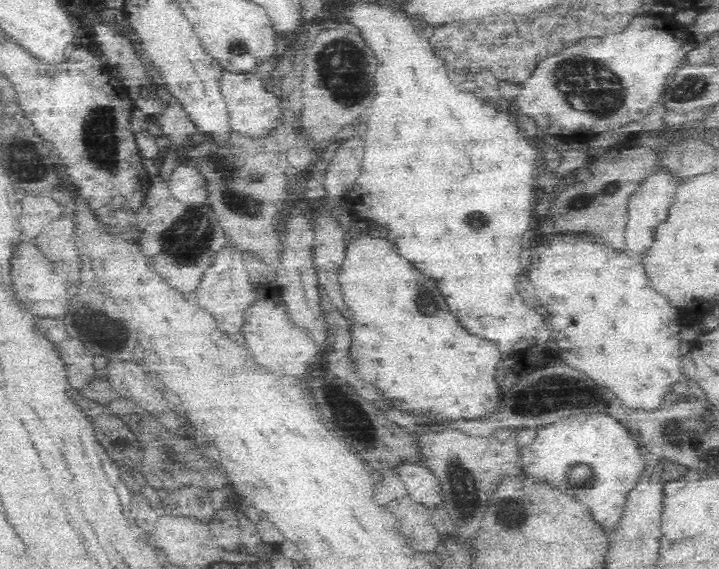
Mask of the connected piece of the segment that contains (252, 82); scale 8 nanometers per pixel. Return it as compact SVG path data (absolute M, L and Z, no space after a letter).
M225 70L221 78L222 94L225 98L232 133L237 136L264 138L281 122L280 106L274 93L264 88L264 79L251 73L230 73Z

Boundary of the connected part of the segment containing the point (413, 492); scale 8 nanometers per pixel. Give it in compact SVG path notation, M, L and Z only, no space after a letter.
M404 462L400 466L394 468L394 472L400 476L400 480L406 484L406 492L408 492L408 498L420 502L420 504L426 504L426 506L434 506L434 504L440 504L440 498L442 498L442 492L440 492L440 484L438 484L438 478L432 476L432 472L429 468L426 470L424 466L420 464L414 464L414 462Z

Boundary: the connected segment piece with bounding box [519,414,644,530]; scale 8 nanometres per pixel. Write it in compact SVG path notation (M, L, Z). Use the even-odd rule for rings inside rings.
M584 414L540 427L536 438L529 446L523 446L519 454L526 474L534 478L552 478L554 486L588 504L592 518L604 530L616 530L626 496L636 486L644 468L644 460L636 446L626 428L614 422L614 418L606 414ZM588 466L594 470L592 488L570 488L570 482L584 482L588 476L592 477Z

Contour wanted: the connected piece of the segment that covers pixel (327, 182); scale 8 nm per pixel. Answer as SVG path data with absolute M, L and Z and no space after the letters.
M352 136L348 140L340 141L336 154L328 162L324 171L318 175L322 179L327 194L326 208L336 206L342 198L342 194L350 188L354 178L360 174L362 158L364 158L364 144L360 136Z

